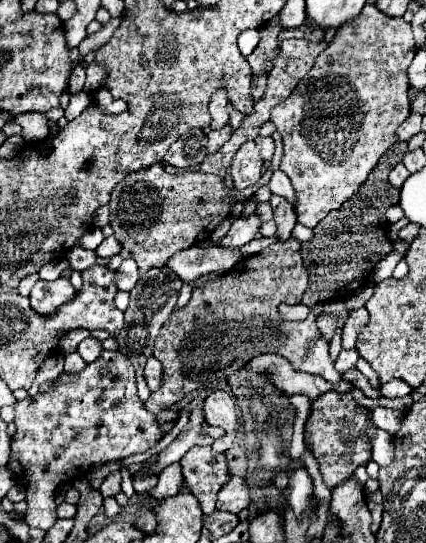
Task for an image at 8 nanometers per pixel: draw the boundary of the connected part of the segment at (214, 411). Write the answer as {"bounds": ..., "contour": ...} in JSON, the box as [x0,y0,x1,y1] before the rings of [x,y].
{"bounds":[203,392,238,452],"contour":[[[213,392],[207,400],[204,401],[203,411],[205,420],[209,425],[220,427],[225,434],[221,440],[213,442],[213,452],[225,452],[231,448],[231,442],[237,434],[237,418],[234,413],[238,414],[235,408],[233,397],[227,392]]]}

